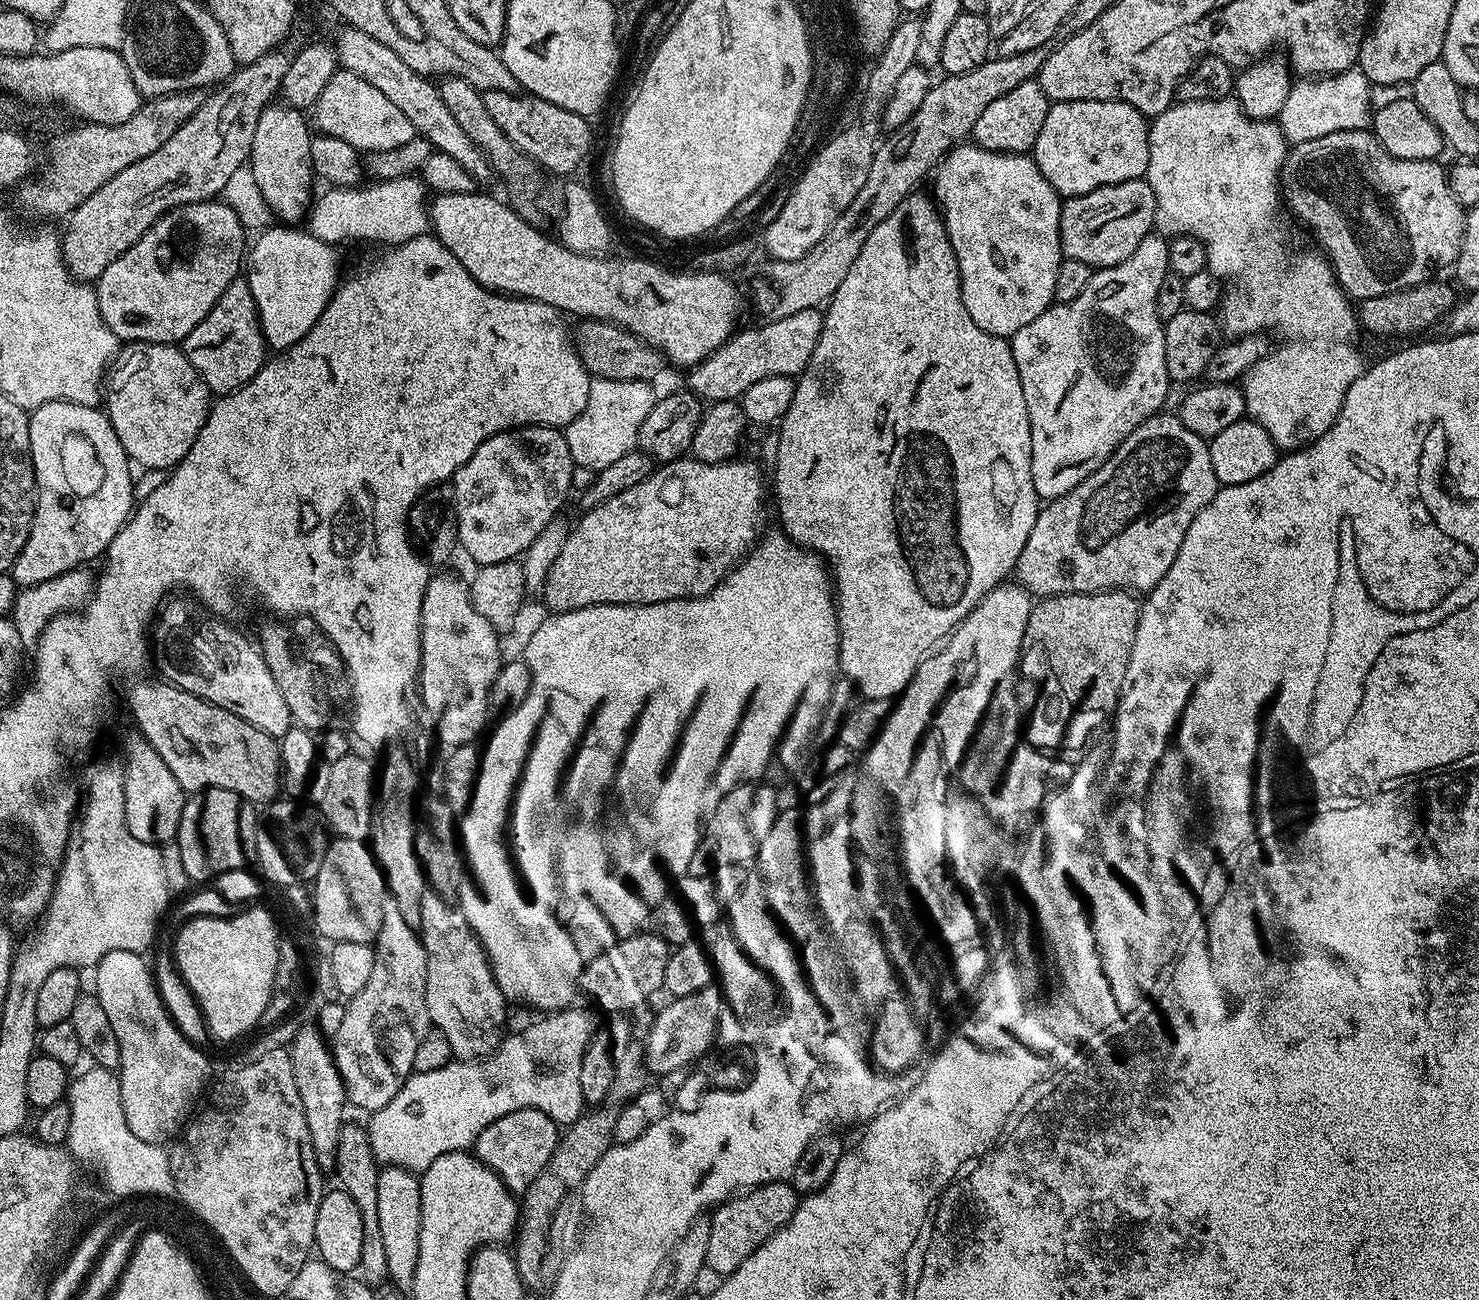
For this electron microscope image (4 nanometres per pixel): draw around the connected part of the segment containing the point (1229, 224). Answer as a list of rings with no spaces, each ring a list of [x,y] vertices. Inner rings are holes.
[[[1232,98],[1203,100],[1202,102],[1182,100],[1171,104],[1165,112],[1158,114],[1149,123],[1148,145],[1150,146],[1150,162],[1148,163],[1146,179],[1150,190],[1154,190],[1154,198],[1156,199],[1155,231],[1168,238],[1192,236],[1198,242],[1202,242],[1208,259],[1207,271],[1211,272],[1222,285],[1218,305],[1218,319],[1221,329],[1232,338],[1249,336],[1255,332],[1261,334],[1277,332],[1281,336],[1280,345],[1277,348],[1275,345],[1268,355],[1261,358],[1242,377],[1245,413],[1264,427],[1266,434],[1270,434],[1270,438],[1276,443],[1277,449],[1295,450],[1308,447],[1318,438],[1322,438],[1322,434],[1326,434],[1326,430],[1330,430],[1334,426],[1334,422],[1340,416],[1342,402],[1346,398],[1346,390],[1350,390],[1350,386],[1354,386],[1354,382],[1364,372],[1366,361],[1364,361],[1364,356],[1360,353],[1359,348],[1362,329],[1357,309],[1350,297],[1344,293],[1344,287],[1336,280],[1336,273],[1333,272],[1327,255],[1315,247],[1312,247],[1313,249],[1300,248],[1299,238],[1292,236],[1293,221],[1290,219],[1289,213],[1282,207],[1282,189],[1280,186],[1280,169],[1284,167],[1284,159],[1289,154],[1290,145],[1284,139],[1279,123],[1271,120],[1252,120]]]

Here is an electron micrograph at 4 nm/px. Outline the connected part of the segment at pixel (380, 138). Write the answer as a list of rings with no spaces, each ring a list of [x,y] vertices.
[[[337,70],[326,82],[326,90],[317,98],[314,105],[316,112],[315,127],[325,136],[340,138],[342,142],[350,142],[361,153],[380,150],[393,150],[410,142],[418,136],[414,126],[410,126],[410,118],[382,94],[375,86],[370,86],[366,78],[358,78],[358,74]]]

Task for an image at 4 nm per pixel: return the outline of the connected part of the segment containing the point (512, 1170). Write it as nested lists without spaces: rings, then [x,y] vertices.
[[[537,1108],[514,1110],[498,1118],[498,1122],[490,1122],[490,1126],[486,1126],[482,1134],[478,1134],[474,1145],[474,1155],[486,1167],[494,1170],[498,1178],[502,1178],[509,1192],[523,1194],[530,1186],[530,1182],[534,1182],[534,1178],[542,1174],[542,1166],[550,1162],[550,1154],[554,1154],[561,1135],[561,1129],[556,1121],[550,1118],[550,1114]]]

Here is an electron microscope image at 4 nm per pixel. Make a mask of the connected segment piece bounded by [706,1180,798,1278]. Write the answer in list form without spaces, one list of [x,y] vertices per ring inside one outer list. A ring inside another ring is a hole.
[[[783,1180],[759,1184],[725,1200],[710,1216],[710,1242],[706,1246],[707,1271],[717,1272],[717,1277],[723,1278],[738,1270],[738,1266],[742,1266],[742,1262],[746,1262],[746,1258],[750,1258],[750,1254],[762,1246],[762,1242],[769,1240],[779,1228],[790,1222],[797,1203],[796,1189]]]

